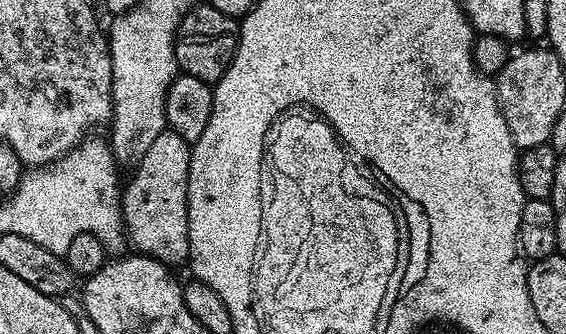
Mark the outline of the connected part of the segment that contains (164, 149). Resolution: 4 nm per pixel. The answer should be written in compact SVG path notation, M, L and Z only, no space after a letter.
M172 132L156 135L152 147L144 151L144 159L133 166L134 178L125 182L122 193L122 224L127 242L135 245L139 254L154 257L171 267L185 266L190 260L190 236L188 235L188 167L190 166L191 142L180 139Z

